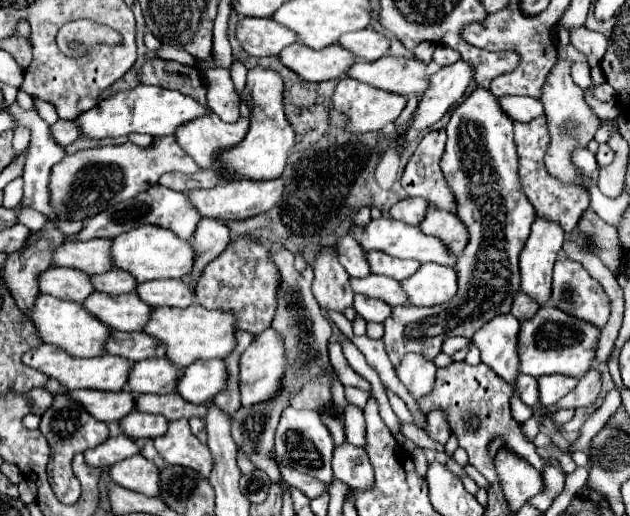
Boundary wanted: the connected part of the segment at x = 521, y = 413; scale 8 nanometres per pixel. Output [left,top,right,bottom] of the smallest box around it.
[512,395,532,425]

